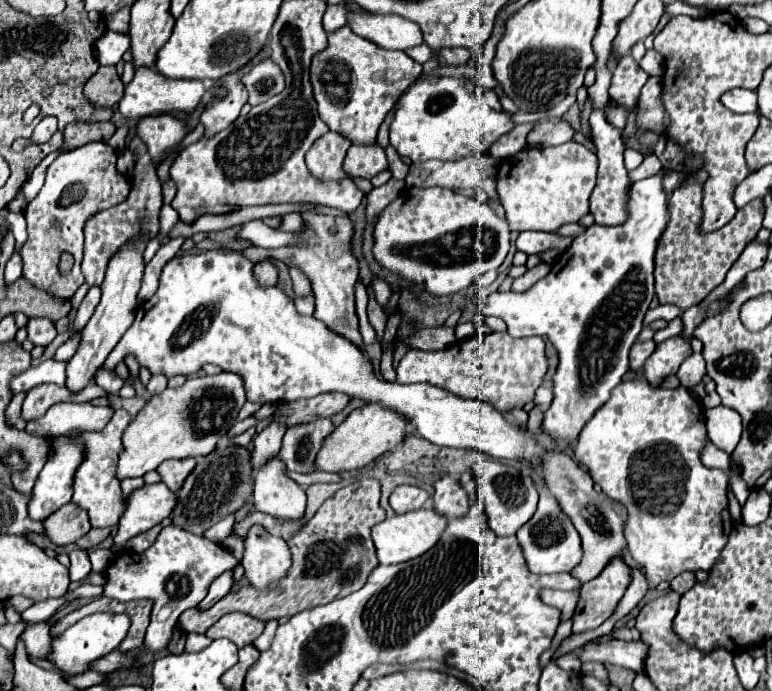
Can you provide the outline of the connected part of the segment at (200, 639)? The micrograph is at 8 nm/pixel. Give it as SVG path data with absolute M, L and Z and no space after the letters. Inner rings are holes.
M187 635L185 651L201 651L207 647L207 635Z

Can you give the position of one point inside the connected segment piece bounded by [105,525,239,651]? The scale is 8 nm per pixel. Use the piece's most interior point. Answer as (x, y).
(175, 572)

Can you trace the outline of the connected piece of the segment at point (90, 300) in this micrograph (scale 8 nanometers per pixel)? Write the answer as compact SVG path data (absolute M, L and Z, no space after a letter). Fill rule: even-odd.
M91 287L87 297L83 299L83 303L77 309L77 315L75 315L75 321L73 321L73 333L83 331L83 327L87 325L87 321L91 319L93 311L95 311L95 307L99 305L99 299L101 299L101 289L99 287Z

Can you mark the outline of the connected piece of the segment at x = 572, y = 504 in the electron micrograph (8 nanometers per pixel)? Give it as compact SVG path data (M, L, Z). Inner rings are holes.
M536 405L529 413L527 427L533 429L533 433L537 433L537 437L541 437L541 445L545 445L545 453L549 453L549 461L545 461L545 481L547 481L551 493L557 497L561 509L565 509L567 517L571 517L575 529L581 535L583 559L581 559L581 565L577 569L573 569L571 575L577 577L581 583L591 581L615 557L623 559L631 569L639 569L641 573L645 573L643 567L637 561L633 561L627 553L627 541L623 535L623 527L627 523L627 509L621 503L605 497L603 493L595 493L589 473L583 471L569 455L553 453L553 445L549 445L549 435L542 429L543 417L543 413Z

